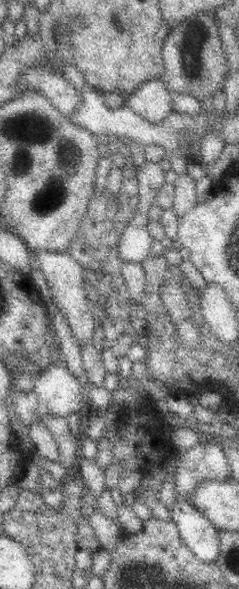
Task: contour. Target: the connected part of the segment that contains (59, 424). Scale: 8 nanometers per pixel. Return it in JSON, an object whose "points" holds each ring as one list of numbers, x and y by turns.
{"points":[[45,413,45,415,39,416,39,423,46,431,52,433,59,450,59,460,73,473,78,465,80,438,71,433,64,417]]}

